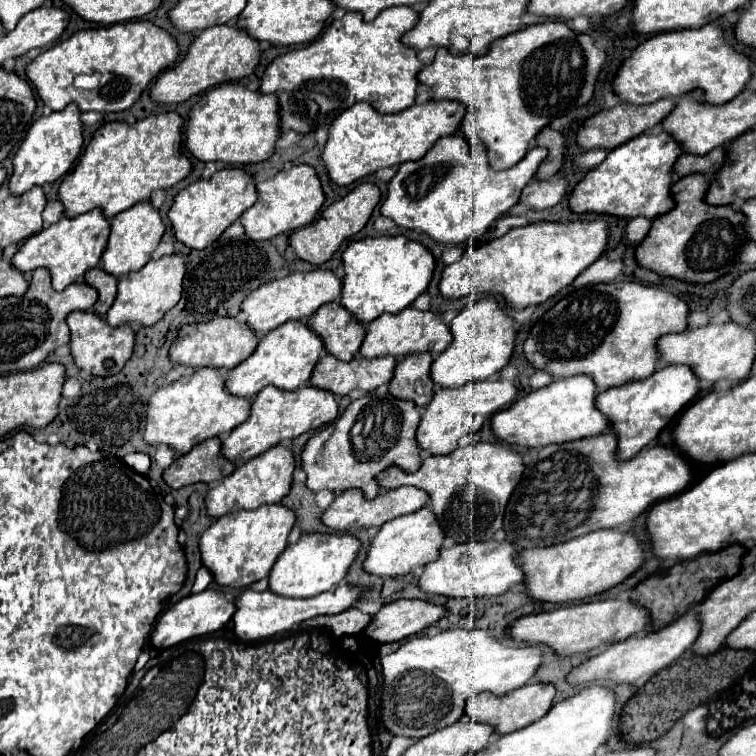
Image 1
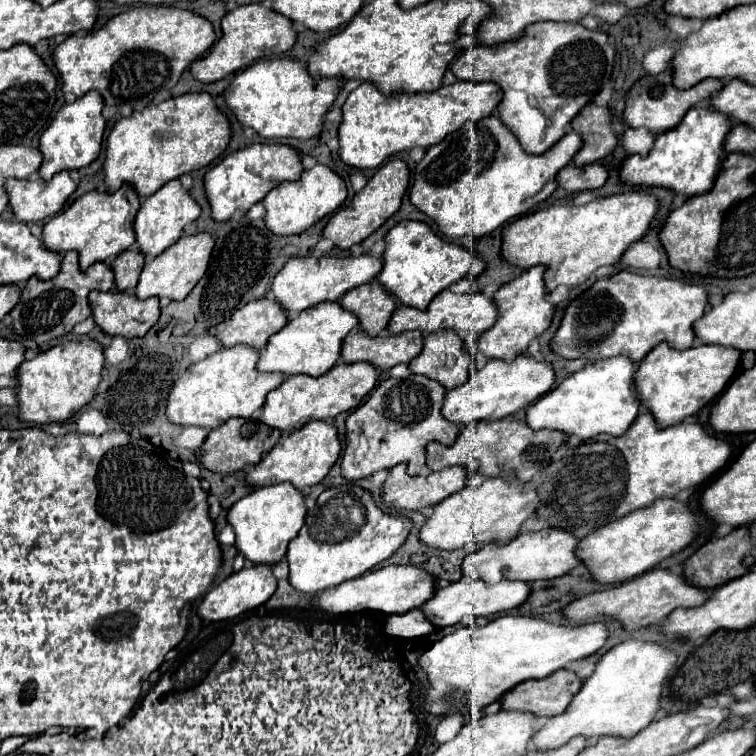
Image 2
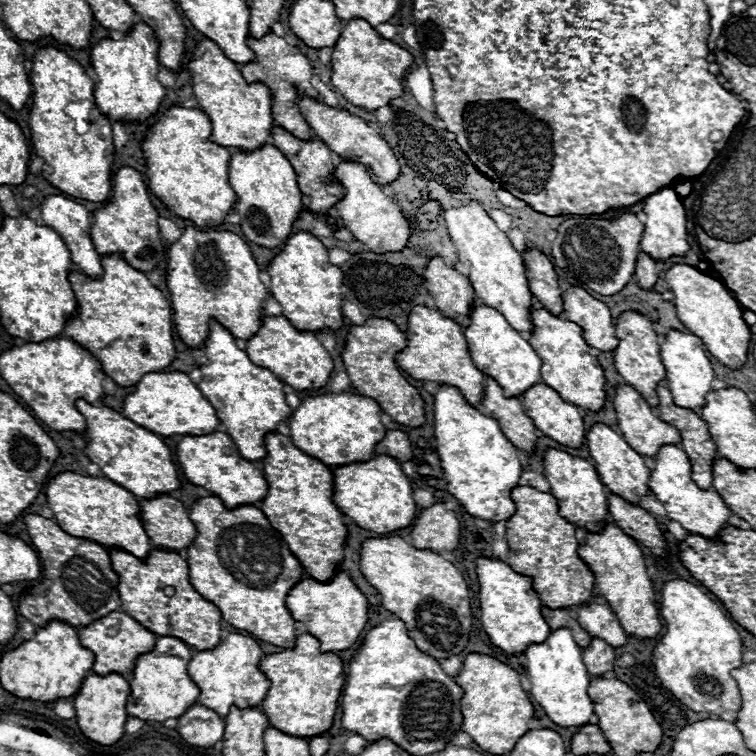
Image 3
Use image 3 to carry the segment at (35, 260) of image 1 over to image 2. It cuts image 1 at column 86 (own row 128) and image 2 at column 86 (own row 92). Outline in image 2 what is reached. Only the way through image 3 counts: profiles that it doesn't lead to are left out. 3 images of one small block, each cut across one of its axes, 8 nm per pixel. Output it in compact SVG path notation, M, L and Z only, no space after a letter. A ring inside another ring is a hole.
M122 186L114 194L88 192L44 224L42 244L44 248L58 254L76 250L80 270L86 272L94 262L106 262L134 244L134 216L138 208L138 194L130 186Z

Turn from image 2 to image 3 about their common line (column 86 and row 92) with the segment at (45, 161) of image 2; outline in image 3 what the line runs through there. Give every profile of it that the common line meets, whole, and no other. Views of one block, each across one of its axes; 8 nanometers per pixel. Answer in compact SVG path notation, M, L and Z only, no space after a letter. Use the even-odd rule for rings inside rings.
M144 22L132 26L120 40L102 38L90 48L90 60L98 82L94 82L94 102L96 106L112 120L138 120L144 122L152 118L162 98L166 96L166 88L158 82L158 40L152 28Z

